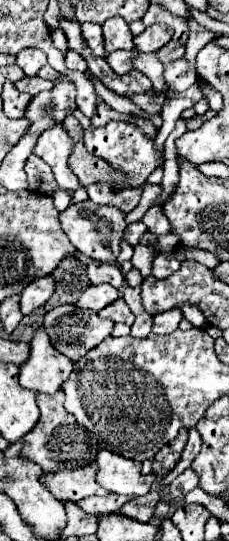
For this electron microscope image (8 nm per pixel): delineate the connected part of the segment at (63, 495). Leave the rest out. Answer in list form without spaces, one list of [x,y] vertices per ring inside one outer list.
[[[96,463],[82,469],[48,473],[44,475],[44,483],[48,483],[48,489],[60,503],[78,503],[90,495],[108,495],[108,491],[96,483]]]

